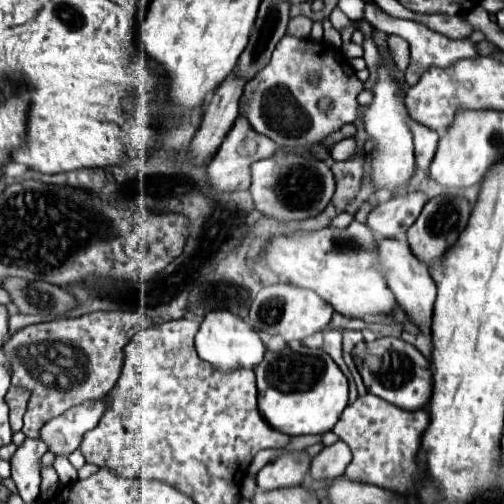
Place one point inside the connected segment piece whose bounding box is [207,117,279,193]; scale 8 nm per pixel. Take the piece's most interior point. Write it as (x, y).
(229, 170)

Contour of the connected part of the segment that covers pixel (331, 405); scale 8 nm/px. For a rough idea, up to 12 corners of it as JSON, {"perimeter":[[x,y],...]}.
{"perimeter":[[321,349],[267,351],[259,411],[285,435],[321,435],[347,377]]}

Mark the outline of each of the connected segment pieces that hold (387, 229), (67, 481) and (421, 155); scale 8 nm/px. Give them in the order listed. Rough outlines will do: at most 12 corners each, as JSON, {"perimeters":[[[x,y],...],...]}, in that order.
{"perimeters":[[[423,193],[395,195],[367,215],[373,235],[401,237],[425,205]],[[67,457],[53,463],[59,481],[71,485],[77,481],[77,469]],[[409,121],[415,141],[415,161],[427,171],[439,135],[417,121]]]}

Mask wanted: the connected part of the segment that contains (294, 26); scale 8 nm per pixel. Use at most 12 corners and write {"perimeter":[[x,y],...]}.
{"perimeter":[[299,15],[287,25],[287,35],[307,39],[313,21]]}

